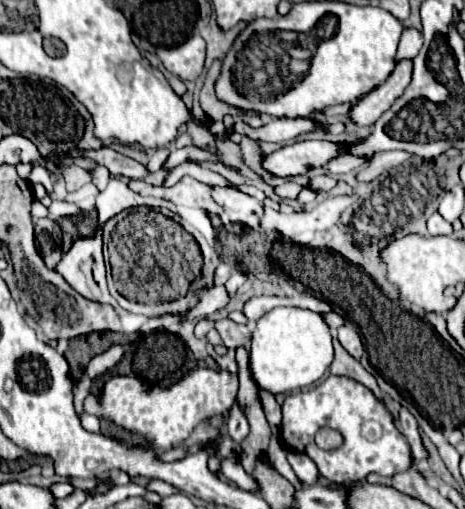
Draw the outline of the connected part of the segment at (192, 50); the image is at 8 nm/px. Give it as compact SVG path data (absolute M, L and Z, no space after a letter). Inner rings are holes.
M193 34L187 42L175 48L159 48L157 56L161 58L163 66L179 76L181 80L197 80L203 72L205 62L205 40L197 34Z

